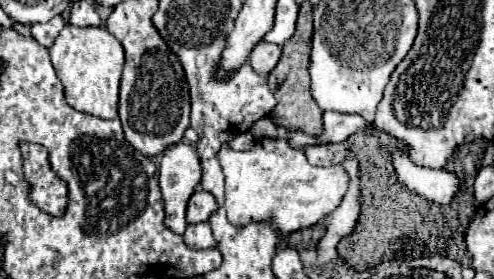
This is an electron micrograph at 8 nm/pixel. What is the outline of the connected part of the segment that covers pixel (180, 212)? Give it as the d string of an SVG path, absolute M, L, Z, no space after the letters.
M179 142L163 152L163 160L159 166L159 186L163 192L163 200L165 200L165 226L171 228L175 234L183 234L187 228L187 222L185 222L187 200L193 196L195 188L199 186L201 176L203 176L201 160L199 160L195 146Z

